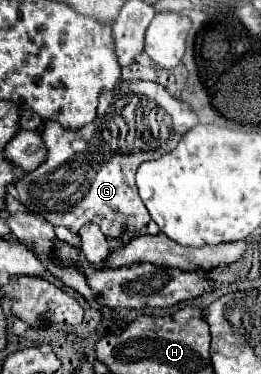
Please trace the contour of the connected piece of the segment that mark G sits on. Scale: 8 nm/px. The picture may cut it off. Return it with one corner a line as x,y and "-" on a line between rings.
120,81
114,91
102,91
102,99
98,103
98,119
90,125
86,125
82,131
74,131
74,135
66,135
58,123
46,123
42,141
46,147
48,157
44,163
26,173
22,179
18,179
16,191
18,201
36,215
42,215
52,225
64,225
72,233
78,233
78,229
92,221
100,225
102,233
106,237
124,237
128,233
140,233
148,221
150,215
138,195
134,175
136,169
150,159
160,159
164,153
168,153
172,147
178,145
178,139
198,125
196,113
182,101
168,95
168,91
152,81

